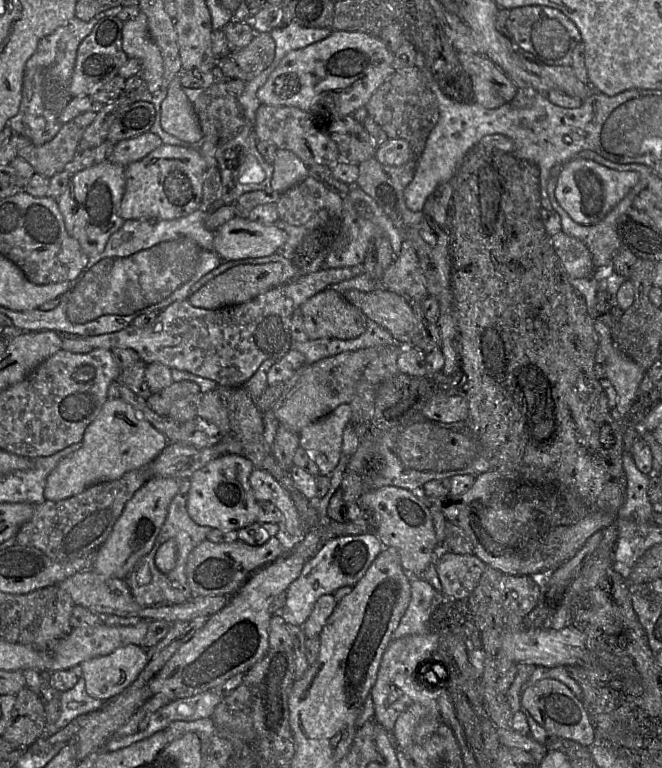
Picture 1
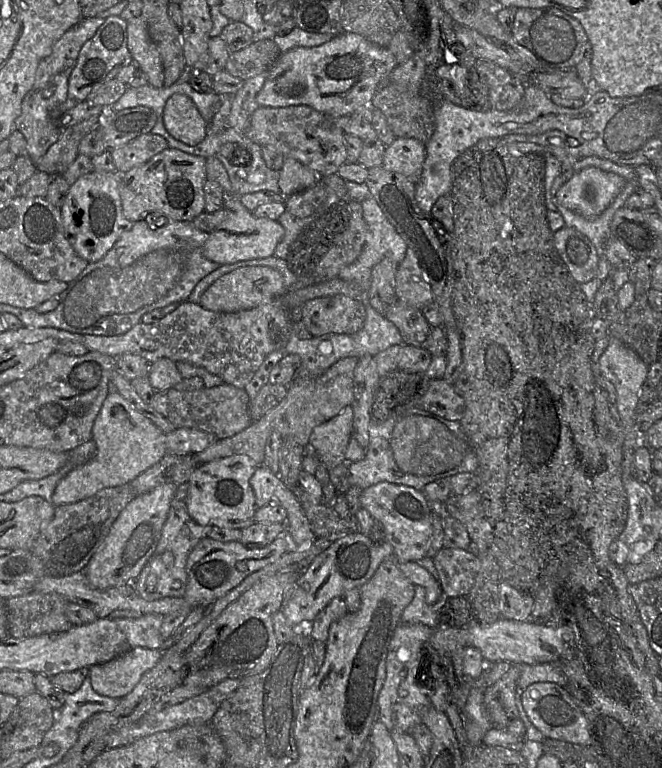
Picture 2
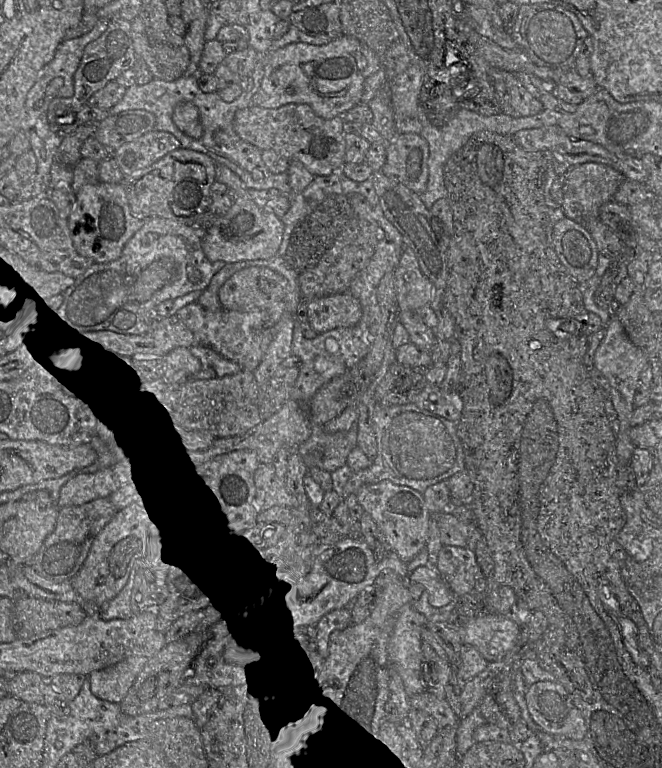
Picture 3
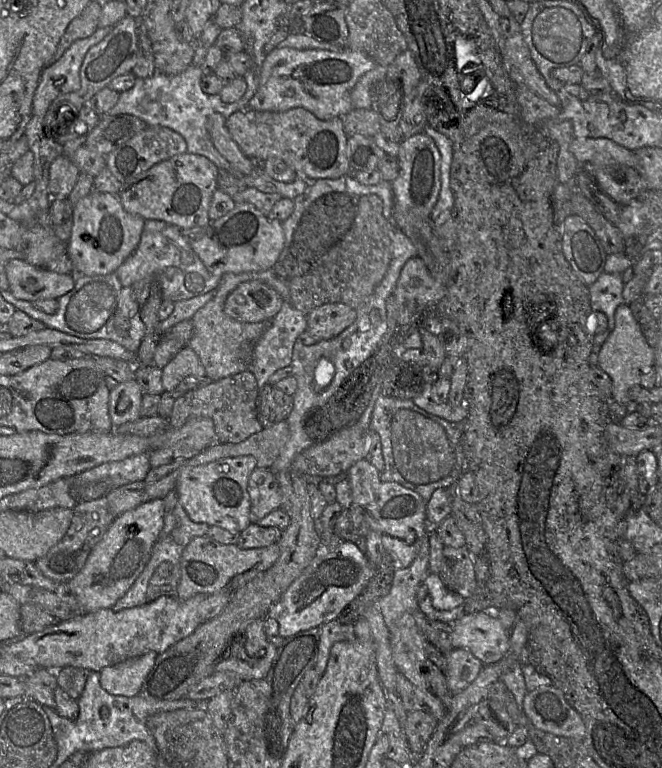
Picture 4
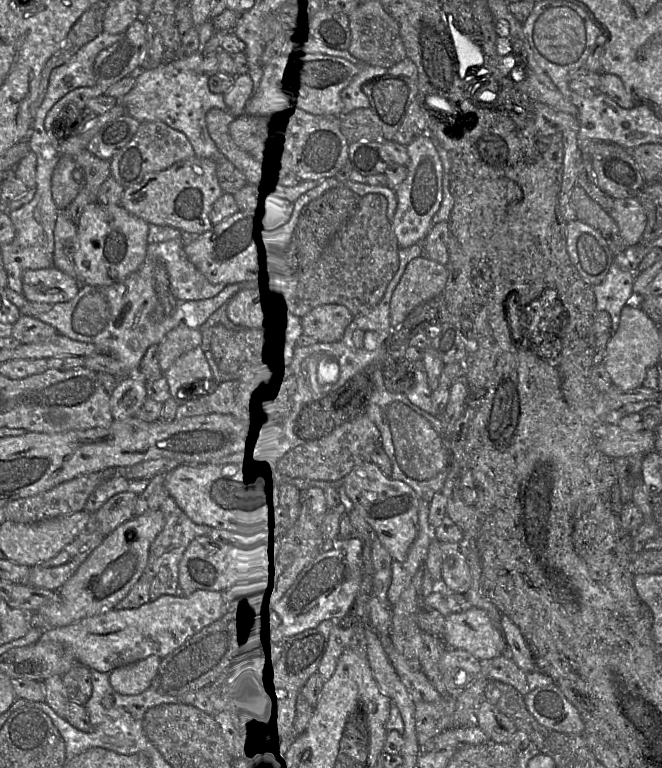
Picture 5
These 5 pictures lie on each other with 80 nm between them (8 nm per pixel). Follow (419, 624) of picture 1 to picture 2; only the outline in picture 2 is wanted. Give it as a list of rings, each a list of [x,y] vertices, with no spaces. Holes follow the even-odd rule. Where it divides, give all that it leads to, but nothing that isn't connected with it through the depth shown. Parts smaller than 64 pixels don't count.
[[[414,585],[415,595],[412,602],[404,610],[401,623],[422,624],[431,629],[439,627],[440,610],[449,599],[442,593],[440,599],[433,605],[426,603],[426,589],[419,585]]]

